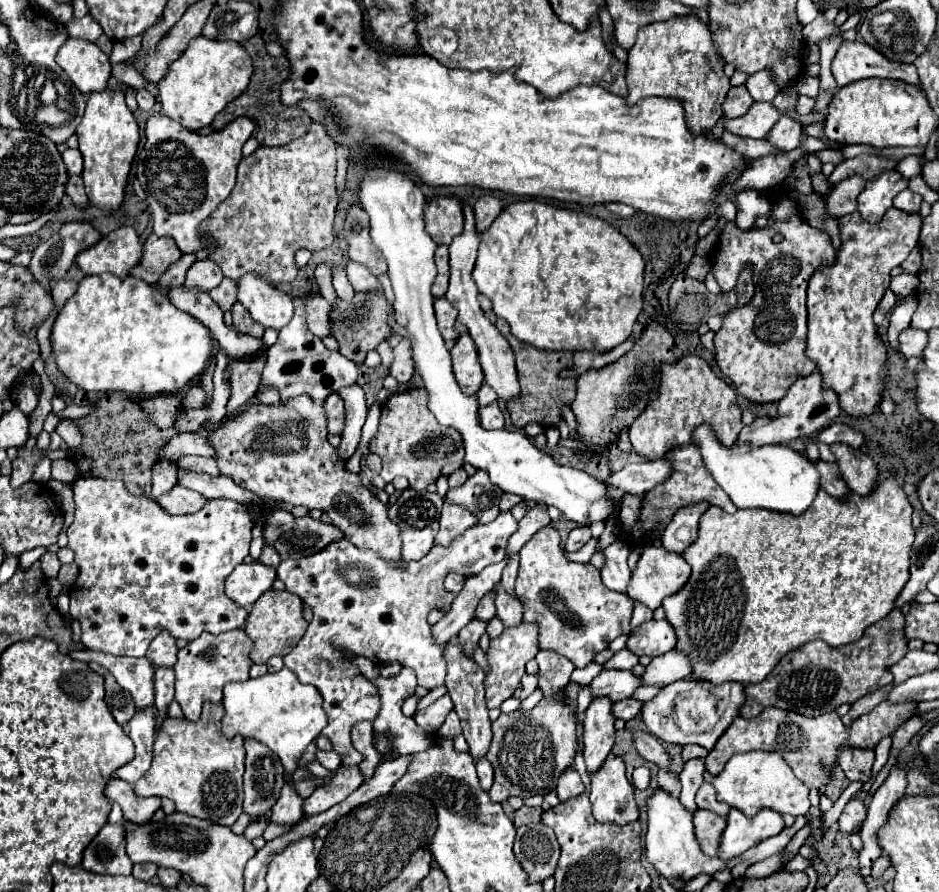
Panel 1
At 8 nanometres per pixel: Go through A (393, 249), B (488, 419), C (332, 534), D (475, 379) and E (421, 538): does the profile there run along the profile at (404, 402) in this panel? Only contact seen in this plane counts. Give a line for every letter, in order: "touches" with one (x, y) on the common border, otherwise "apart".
A: touches (442, 424)
B: apart
C: apart
D: apart
E: touches (416, 488)

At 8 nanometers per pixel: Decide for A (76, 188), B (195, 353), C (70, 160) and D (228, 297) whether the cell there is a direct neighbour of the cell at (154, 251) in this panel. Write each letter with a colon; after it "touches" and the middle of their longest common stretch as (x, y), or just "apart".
A: apart
B: touches (142, 280)
C: apart
D: apart

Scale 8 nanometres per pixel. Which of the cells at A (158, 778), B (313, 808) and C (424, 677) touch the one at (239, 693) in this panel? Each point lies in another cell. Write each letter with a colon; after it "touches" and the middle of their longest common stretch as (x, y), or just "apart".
A: touches (223, 728)
B: apart
C: touches (316, 689)

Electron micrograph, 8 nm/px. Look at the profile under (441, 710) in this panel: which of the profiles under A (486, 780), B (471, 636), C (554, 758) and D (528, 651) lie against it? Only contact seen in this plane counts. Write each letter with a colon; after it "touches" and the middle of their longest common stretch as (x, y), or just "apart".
A: apart
B: apart
C: apart
D: apart

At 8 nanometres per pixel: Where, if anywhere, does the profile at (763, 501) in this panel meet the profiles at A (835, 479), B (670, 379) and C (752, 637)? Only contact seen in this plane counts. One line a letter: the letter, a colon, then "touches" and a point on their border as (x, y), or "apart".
A: touches (819, 475)
B: touches (712, 433)
C: touches (784, 512)

